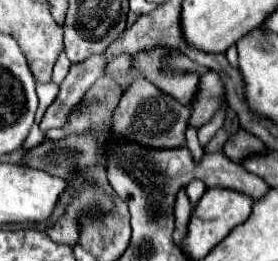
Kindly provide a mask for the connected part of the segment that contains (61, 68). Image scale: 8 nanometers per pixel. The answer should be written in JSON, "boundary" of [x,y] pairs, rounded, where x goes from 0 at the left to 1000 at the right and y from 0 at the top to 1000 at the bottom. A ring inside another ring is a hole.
{"boundary":[[[234,188],[212,203],[212,226],[205,226],[205,241],[198,241],[198,257],[191,257],[191,318],[219,318],[227,303],[234,303],[234,287],[241,287],[241,272],[248,272],[248,249],[255,249],[255,234],[241,226],[241,211],[234,211]]]}

